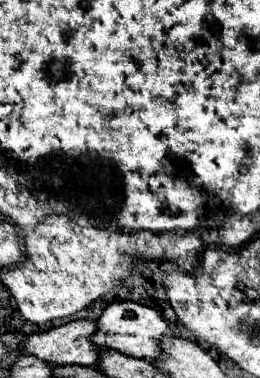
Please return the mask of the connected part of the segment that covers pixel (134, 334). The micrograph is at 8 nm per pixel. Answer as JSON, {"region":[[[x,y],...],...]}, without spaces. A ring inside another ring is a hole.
{"region":[[[112,301],[104,307],[100,317],[96,319],[96,335],[94,343],[98,347],[108,347],[114,351],[120,351],[130,357],[142,357],[142,359],[156,359],[160,355],[158,339],[176,335],[176,331],[170,327],[170,323],[152,307],[134,303],[134,301]]]}

